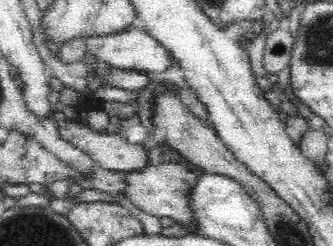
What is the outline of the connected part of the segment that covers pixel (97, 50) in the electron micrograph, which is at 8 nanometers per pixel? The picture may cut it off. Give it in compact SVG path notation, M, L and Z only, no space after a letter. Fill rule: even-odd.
M138 17L131 27L130 31L84 37L86 53L94 56L100 64L108 64L114 69L138 69L148 73L164 73L172 67L175 72L177 71L178 62L176 62L176 58L170 54L170 51L164 49L162 43L147 33Z

